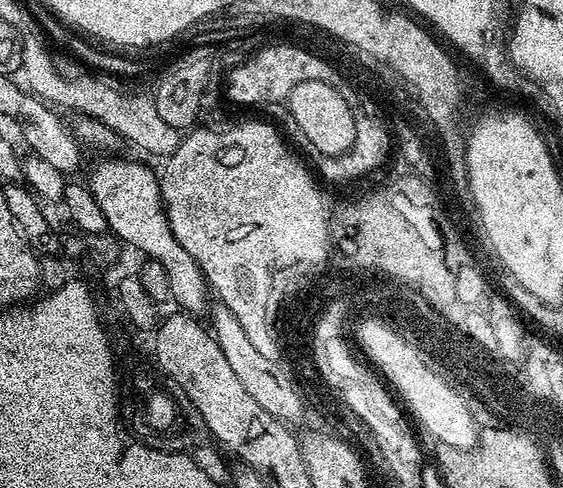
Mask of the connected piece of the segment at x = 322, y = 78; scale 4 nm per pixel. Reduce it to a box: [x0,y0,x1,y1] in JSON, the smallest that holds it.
[226,47,348,106]

